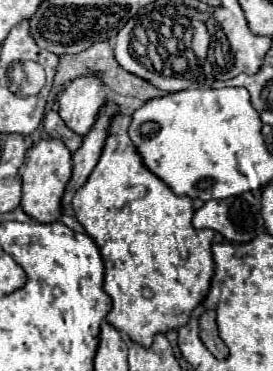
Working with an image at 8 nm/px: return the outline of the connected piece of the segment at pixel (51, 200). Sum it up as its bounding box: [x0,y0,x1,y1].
[19,139,71,223]

